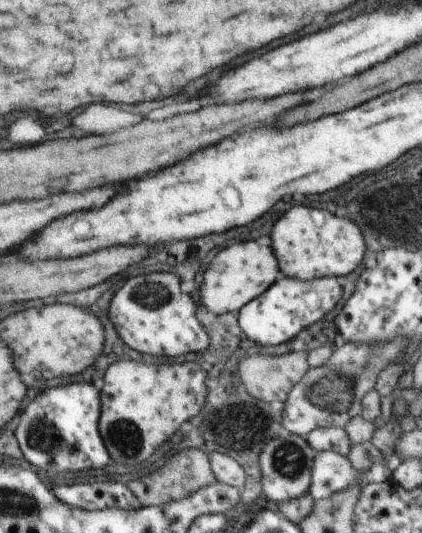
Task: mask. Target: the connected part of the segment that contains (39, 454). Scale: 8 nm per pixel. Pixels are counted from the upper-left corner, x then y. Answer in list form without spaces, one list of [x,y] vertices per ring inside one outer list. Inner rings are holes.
[[[73,383],[49,389],[39,399],[35,399],[21,415],[17,439],[27,460],[40,469],[49,469],[55,473],[103,469],[111,463],[111,453],[110,450],[107,451],[99,433],[99,415],[101,393],[95,389],[95,385]]]

